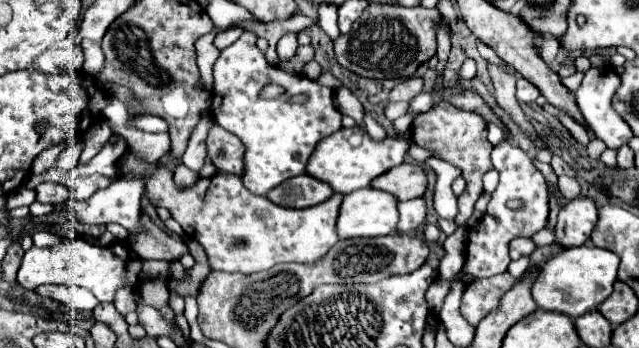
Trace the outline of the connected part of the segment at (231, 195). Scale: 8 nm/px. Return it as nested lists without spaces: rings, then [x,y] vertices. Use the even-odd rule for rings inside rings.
[[[125,153],[117,161],[117,169],[119,169],[121,175],[137,173],[141,169],[149,175],[147,181],[145,181],[145,193],[149,195],[151,203],[157,205],[157,207],[167,207],[171,217],[183,227],[187,237],[191,237],[191,239],[195,239],[203,245],[211,269],[251,275],[251,273],[267,271],[273,265],[287,263],[287,261],[313,263],[313,261],[319,261],[321,257],[325,257],[325,253],[339,241],[337,233],[335,233],[335,221],[337,221],[337,215],[339,215],[339,205],[341,205],[343,195],[333,195],[327,201],[313,205],[313,207],[307,207],[307,209],[287,209],[287,207],[279,207],[279,205],[271,203],[267,197],[253,195],[251,191],[243,189],[241,177],[231,175],[231,173],[217,173],[213,177],[201,177],[193,187],[177,189],[175,183],[173,183],[171,169],[163,167],[161,163],[157,163],[155,167],[147,167],[137,157]]]

